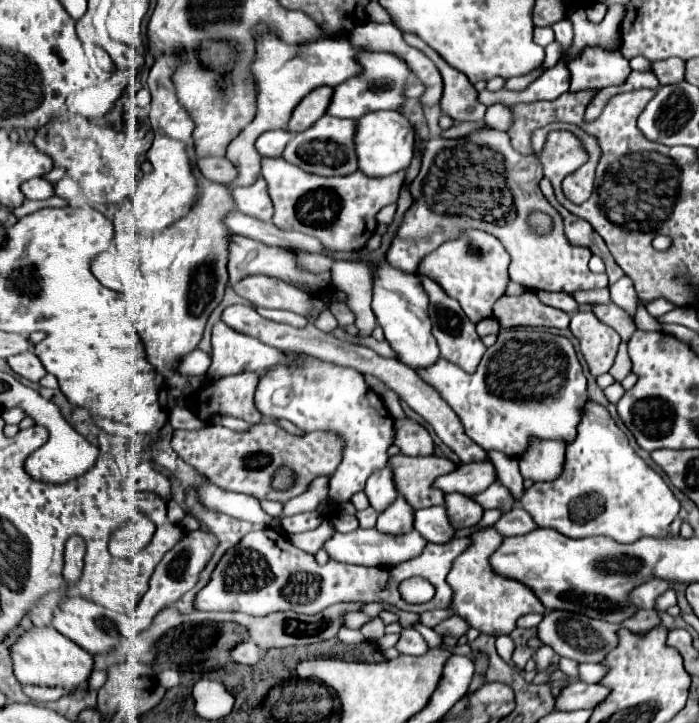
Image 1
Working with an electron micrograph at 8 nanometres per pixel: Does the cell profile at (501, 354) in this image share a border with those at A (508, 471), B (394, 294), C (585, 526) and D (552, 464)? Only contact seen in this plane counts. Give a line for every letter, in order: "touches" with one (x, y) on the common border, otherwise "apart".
A: touches (504, 453)
B: touches (430, 366)
C: touches (578, 423)
D: touches (541, 440)

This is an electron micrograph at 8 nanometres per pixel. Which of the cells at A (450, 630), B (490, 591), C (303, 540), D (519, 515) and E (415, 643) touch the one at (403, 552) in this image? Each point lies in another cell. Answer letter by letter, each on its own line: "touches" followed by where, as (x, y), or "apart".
A: apart
B: apart
C: touches (327, 539)
D: apart
E: apart

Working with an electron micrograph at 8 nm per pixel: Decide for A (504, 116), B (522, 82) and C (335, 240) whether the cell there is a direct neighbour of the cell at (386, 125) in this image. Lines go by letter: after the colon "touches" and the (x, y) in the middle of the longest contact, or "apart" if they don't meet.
A: apart
B: apart
C: touches (379, 176)

